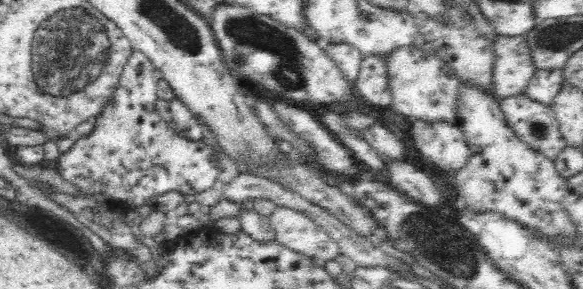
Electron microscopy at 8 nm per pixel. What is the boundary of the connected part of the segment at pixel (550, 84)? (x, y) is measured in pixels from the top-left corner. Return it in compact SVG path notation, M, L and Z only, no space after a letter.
M536 69L535 75L531 77L525 94L535 101L552 105L553 99L564 87L564 69Z

